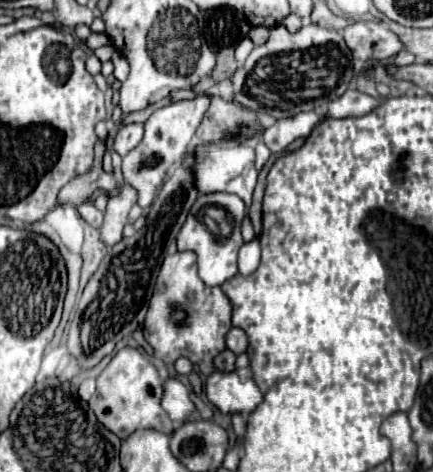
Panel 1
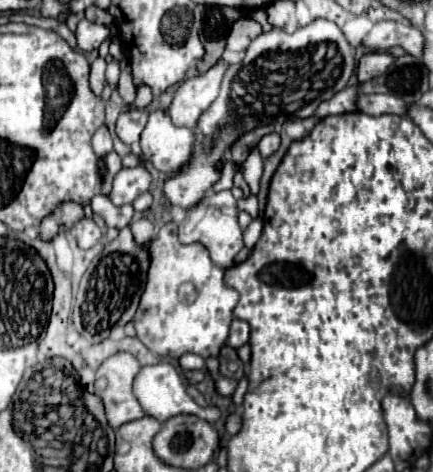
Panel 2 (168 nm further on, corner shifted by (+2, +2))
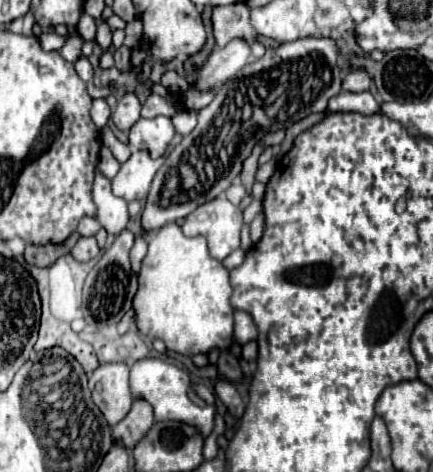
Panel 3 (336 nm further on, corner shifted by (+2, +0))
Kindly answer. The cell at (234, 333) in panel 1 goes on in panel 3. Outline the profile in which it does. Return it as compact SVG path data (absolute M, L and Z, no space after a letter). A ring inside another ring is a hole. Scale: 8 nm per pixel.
M235 311L235 343L245 345L253 339L257 339L257 327L253 323L253 317L245 311Z

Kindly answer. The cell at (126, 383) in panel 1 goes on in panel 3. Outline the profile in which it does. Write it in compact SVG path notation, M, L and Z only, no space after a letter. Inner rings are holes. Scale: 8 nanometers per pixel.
M105 363L95 369L93 379L93 401L103 411L109 427L115 427L133 405L129 391L129 367L125 363Z

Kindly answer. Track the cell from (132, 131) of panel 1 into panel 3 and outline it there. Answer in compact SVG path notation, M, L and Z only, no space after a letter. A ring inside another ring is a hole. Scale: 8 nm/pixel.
M129 93L129 95L125 95L123 99L119 99L119 105L117 105L117 109L113 111L111 119L113 119L113 123L117 125L117 129L129 131L129 129L141 119L139 113L141 113L141 103L137 101L137 95Z

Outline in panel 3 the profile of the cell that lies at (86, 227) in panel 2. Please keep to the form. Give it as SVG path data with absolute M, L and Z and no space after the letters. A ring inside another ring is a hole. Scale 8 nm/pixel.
M79 237L79 241L71 249L71 255L77 261L89 261L89 259L99 257L101 255L101 249L97 247L97 239L95 237Z

